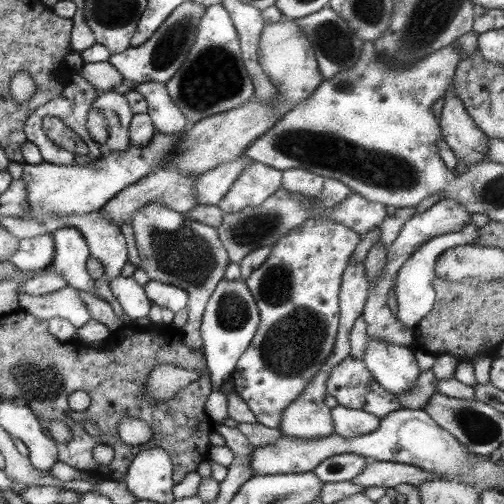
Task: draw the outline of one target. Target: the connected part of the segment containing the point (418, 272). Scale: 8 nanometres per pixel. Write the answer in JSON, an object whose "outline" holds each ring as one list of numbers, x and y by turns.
{"outline":[[469,223,463,229,439,235,423,243,397,271,395,284,395,300,397,303,396,319,407,329,415,330,417,323,431,310,435,298,432,282,435,279,435,261,443,251,456,246,475,244,477,227]]}

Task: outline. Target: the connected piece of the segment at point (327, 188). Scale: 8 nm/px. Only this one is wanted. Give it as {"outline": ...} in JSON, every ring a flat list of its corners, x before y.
{"outline":[[290,168,284,171,281,171,281,184,287,192,295,192,299,194,309,202,311,210,313,210,313,215,309,219,305,219,303,223,297,225,297,227,291,229,288,233,285,233,283,237,277,239,277,243,273,243,270,246,271,253,267,255,265,262,259,267,256,268,249,277,247,277,244,282,251,293,251,296,254,297,254,301,259,313,259,324,257,329,255,329,255,334,249,343,249,346,241,353,241,357,237,360,235,364,235,369,230,375,232,380,232,390,246,403,246,406,249,408,249,411,255,416,255,421,262,426,265,426,269,429,279,430,280,426,280,414,283,413,283,410,293,401,299,394,303,391,303,388,307,387,307,384,313,380,313,378,320,372,320,369,325,365,325,361,331,355,333,350,333,342,337,334,337,328,339,326,339,309,338,309,338,294,341,284,341,275,343,274,343,269,347,266,349,257,353,252,355,246,360,241,361,237,357,233,351,231,349,227,341,225,341,223,335,223,331,219,327,219,325,215,325,210,331,210,335,208,335,204,343,202,352,190,347,187,346,184,339,182,339,180,333,180,332,178,327,178,324,176,317,176,315,173,307,172,303,168]]}

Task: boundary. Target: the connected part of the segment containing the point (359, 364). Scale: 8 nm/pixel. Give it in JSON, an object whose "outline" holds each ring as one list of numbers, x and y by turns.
{"outline":[[349,355,328,372,325,391,326,394,337,401,338,406,351,408,352,410,363,410,379,419,389,414,389,412,400,409,396,396,384,390,373,379,373,376,365,369,363,361,351,358]]}

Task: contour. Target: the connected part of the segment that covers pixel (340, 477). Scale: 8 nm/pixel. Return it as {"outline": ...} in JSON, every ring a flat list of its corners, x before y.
{"outline":[[343,452,325,458,312,471,323,483,350,481,363,471,369,461,371,459,355,452]]}

